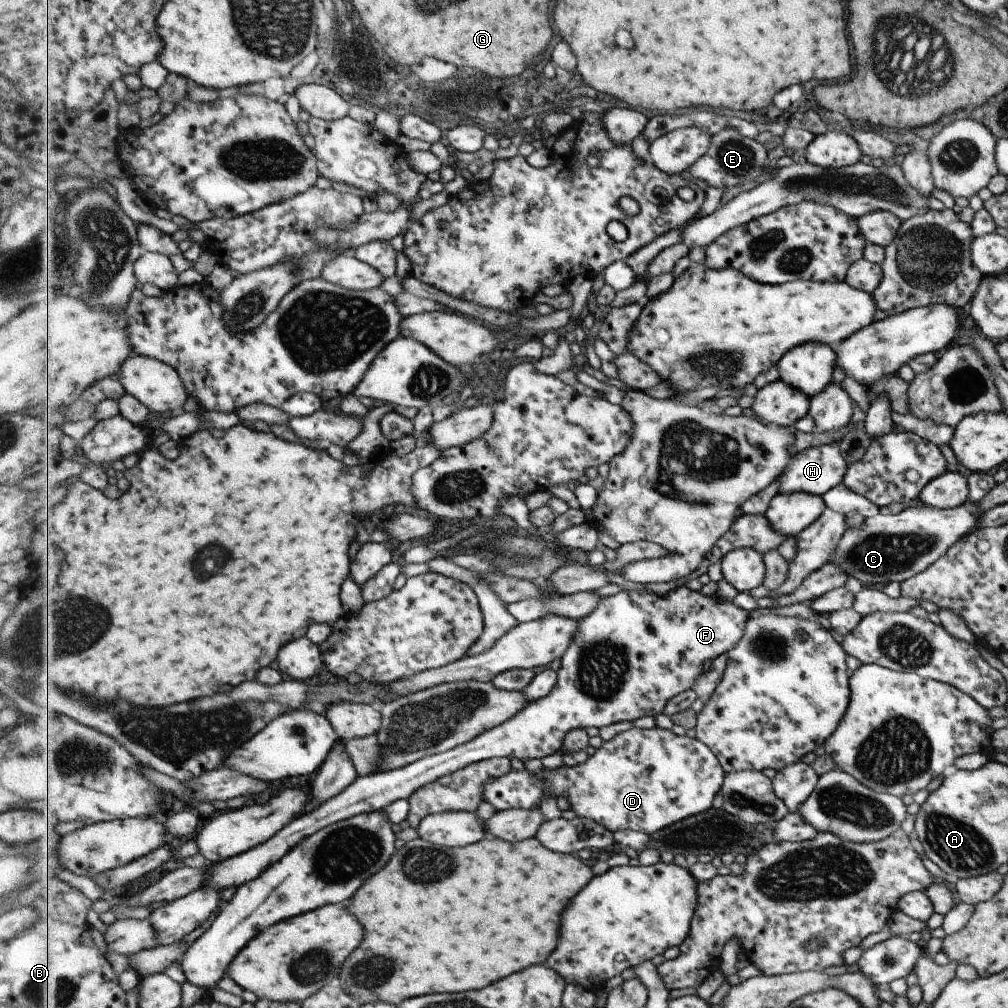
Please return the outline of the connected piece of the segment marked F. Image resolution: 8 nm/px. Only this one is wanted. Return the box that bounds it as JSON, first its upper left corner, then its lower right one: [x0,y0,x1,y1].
[203,586,749,890]

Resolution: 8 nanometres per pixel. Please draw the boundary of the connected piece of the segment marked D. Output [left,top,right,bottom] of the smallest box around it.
[484,726,726,835]

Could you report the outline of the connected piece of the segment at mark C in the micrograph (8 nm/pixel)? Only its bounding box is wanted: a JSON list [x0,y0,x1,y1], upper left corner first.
[829,501,981,587]

